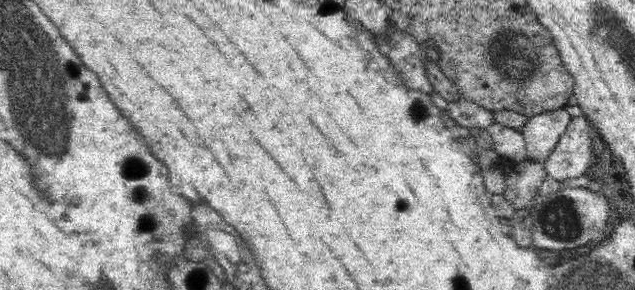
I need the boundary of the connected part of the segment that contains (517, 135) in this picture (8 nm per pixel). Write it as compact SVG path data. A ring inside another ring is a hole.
M492 122L487 131L493 139L496 153L516 162L528 159L523 132L520 133L516 128L506 127L497 122Z

